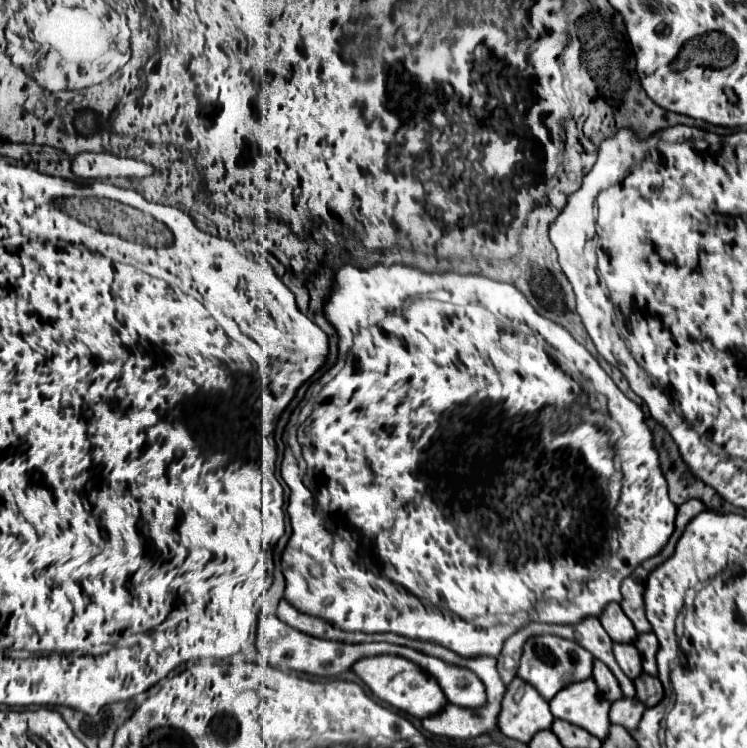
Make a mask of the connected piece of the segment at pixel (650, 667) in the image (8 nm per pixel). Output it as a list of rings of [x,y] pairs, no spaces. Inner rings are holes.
[[[638,634],[634,640],[634,646],[642,654],[642,668],[650,676],[658,676],[658,664],[656,664],[656,654],[658,654],[658,638],[656,634]]]

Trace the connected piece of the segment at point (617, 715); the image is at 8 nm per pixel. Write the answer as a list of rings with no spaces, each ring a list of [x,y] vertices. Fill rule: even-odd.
[[[622,698],[618,702],[612,702],[610,708],[610,722],[612,724],[620,724],[626,730],[634,732],[638,728],[638,722],[642,720],[642,714],[646,712],[646,706],[642,706],[642,702],[638,702],[636,698]]]

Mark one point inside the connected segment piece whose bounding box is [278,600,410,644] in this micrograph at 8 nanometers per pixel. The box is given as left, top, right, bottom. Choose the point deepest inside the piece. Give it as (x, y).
(308, 624)

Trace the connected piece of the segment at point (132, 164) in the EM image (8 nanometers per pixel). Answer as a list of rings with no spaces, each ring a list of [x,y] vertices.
[[[78,154],[72,160],[72,172],[80,178],[148,178],[158,172],[148,162],[134,158],[118,158],[114,154]]]

